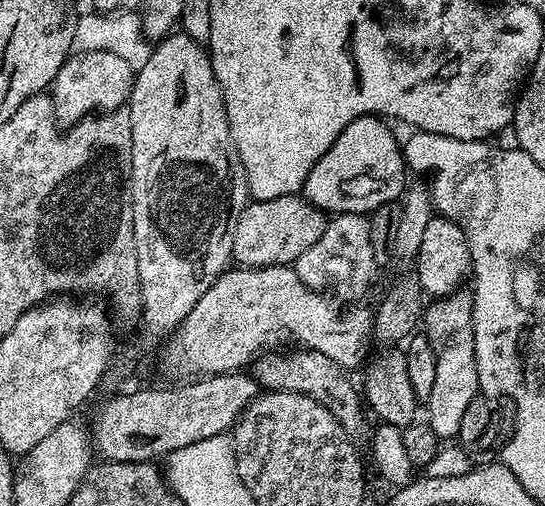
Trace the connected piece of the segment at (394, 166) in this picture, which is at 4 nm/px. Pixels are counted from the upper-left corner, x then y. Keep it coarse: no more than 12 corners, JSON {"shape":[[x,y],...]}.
{"shape":[[356,117],[311,167],[303,196],[372,214],[407,188],[399,137]]}

